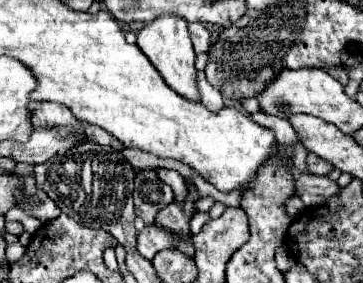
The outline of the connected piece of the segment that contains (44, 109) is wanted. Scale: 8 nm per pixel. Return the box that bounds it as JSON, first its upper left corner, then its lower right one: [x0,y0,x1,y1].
[31,103,79,129]

